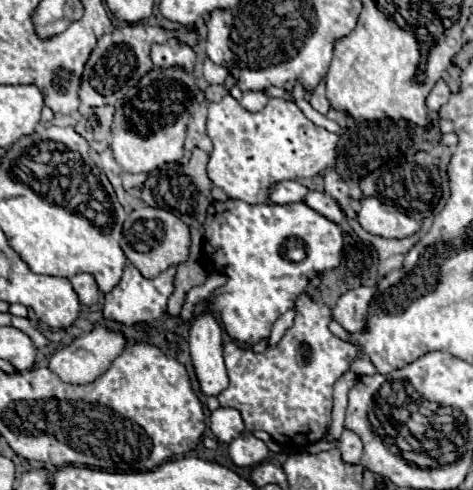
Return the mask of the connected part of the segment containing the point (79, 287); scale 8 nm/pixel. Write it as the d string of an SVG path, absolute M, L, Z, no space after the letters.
M76 274L70 282L74 286L74 292L80 298L80 304L92 306L92 304L98 302L100 290L98 290L98 286L96 286L96 282L94 282L94 278L90 274Z

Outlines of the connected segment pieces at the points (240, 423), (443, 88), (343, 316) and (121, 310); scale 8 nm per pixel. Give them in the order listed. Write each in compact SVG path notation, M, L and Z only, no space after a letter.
M218 408L210 416L210 430L220 442L230 444L244 432L244 420L234 408Z
M438 80L434 90L430 92L430 96L426 98L426 104L430 110L440 110L440 106L444 106L448 100L450 100L450 88L444 80Z
M366 286L348 290L346 294L340 296L338 304L334 306L332 318L352 334L364 332L368 326L368 308L370 308L372 296L374 296L374 290Z
M128 264L120 284L112 292L106 294L104 312L102 312L104 318L120 322L124 326L134 326L134 324L140 324L140 322L154 322L154 320L158 320L166 312L166 302L168 302L170 294L174 292L174 276L176 276L176 268L168 268L158 278L148 280L148 278L144 278L140 274L140 270L136 266Z

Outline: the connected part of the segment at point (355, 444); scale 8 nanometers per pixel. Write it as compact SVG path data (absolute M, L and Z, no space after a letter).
M344 430L342 436L340 436L340 452L342 452L342 460L346 464L360 464L360 458L362 458L362 440L350 432L350 430Z

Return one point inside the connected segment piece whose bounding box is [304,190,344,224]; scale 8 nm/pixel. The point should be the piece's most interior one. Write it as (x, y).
(320, 202)

